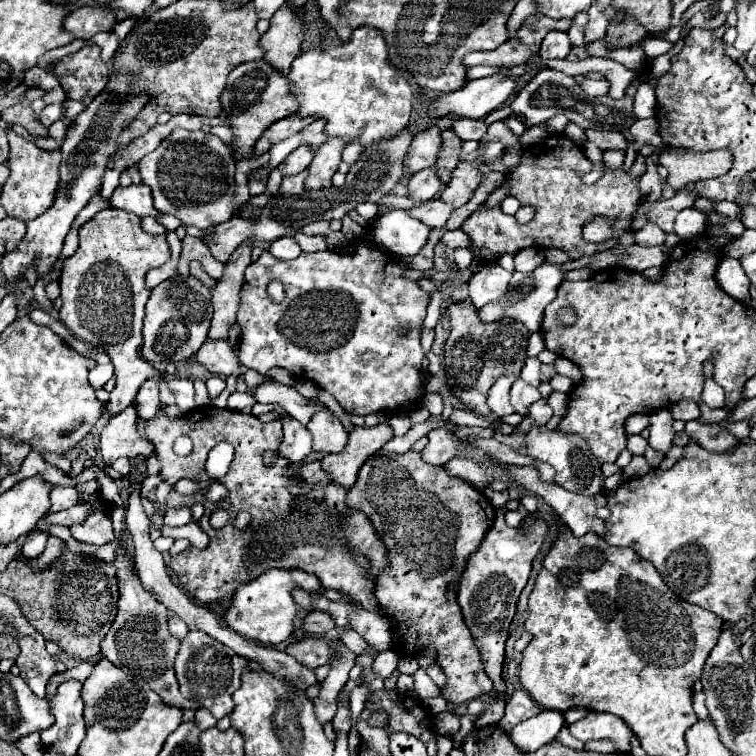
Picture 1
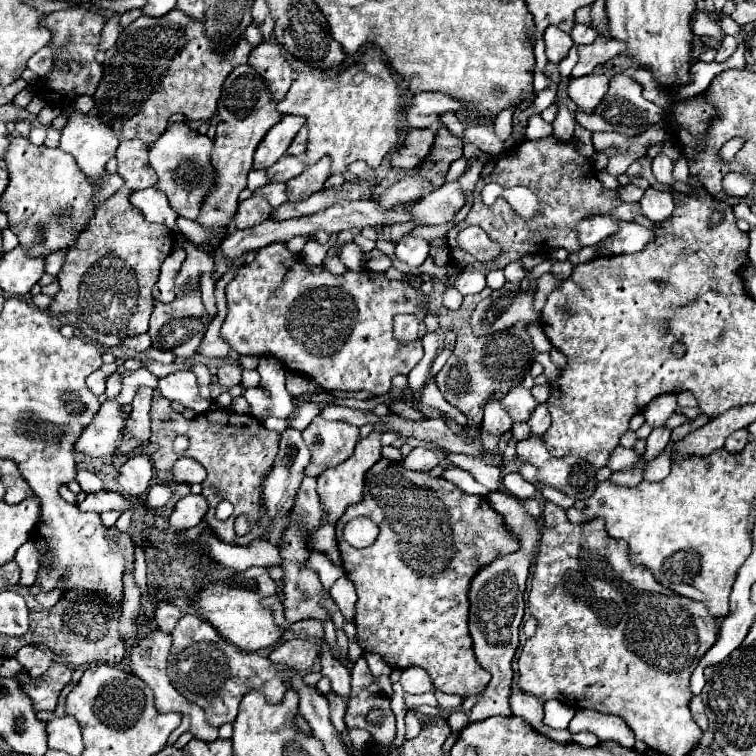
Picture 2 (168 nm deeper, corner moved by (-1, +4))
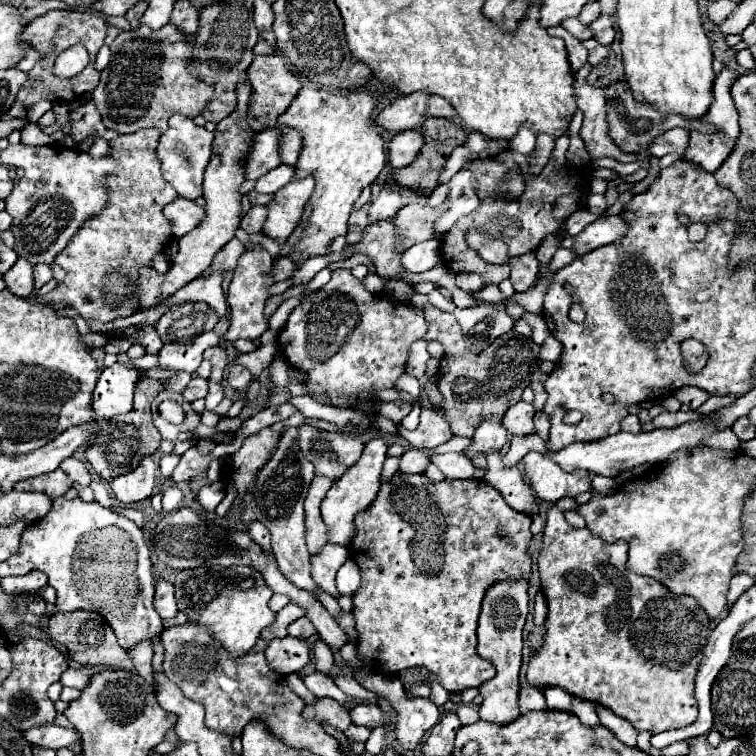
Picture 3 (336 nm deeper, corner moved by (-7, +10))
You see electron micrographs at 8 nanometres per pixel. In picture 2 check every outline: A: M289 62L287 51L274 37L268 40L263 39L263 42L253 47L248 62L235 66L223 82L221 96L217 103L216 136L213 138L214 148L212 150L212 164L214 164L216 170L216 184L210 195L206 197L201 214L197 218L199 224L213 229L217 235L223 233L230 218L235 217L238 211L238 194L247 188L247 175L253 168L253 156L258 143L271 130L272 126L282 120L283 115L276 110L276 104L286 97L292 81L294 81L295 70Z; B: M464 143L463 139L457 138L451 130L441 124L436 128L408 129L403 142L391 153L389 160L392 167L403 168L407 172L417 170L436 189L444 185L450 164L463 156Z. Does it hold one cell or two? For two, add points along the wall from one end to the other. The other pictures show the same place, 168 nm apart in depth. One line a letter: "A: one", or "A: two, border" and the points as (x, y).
A: two, border (247, 63), (263, 77), (276, 103)
B: two, border (435, 128), (433, 143), (429, 153), (415, 169)

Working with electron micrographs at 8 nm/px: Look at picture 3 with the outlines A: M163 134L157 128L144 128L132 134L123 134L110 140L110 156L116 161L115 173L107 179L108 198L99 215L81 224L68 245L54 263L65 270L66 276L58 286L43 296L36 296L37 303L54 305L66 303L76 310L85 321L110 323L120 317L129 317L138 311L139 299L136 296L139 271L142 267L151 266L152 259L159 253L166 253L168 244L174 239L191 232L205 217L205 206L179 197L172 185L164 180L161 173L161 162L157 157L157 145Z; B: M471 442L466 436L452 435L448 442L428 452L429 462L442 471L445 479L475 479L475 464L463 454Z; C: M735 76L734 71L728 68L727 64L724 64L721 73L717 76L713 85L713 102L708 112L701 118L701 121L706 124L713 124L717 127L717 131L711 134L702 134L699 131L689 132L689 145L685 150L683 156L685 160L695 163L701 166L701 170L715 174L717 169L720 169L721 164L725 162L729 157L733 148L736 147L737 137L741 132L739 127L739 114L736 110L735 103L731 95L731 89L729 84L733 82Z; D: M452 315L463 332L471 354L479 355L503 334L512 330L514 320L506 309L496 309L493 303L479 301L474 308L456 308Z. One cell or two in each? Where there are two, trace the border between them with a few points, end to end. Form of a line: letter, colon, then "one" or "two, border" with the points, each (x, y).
A: two, border (178, 198), (172, 200), (162, 209), (163, 215), (171, 225), (170, 231), (173, 236)
B: two, border (432, 451), (437, 453), (462, 453)
C: one
D: one

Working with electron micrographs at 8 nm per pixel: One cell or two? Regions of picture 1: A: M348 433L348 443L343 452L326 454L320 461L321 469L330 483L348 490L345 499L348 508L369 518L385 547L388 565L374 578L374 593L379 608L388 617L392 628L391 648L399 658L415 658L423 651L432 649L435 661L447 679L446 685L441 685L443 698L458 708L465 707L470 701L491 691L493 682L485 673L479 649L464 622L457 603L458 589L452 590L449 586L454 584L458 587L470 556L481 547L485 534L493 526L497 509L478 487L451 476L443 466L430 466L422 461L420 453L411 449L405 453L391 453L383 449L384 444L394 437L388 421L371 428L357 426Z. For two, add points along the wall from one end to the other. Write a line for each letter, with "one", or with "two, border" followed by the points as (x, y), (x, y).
A: two, border (382, 449), (379, 449), (364, 463), (348, 491)

